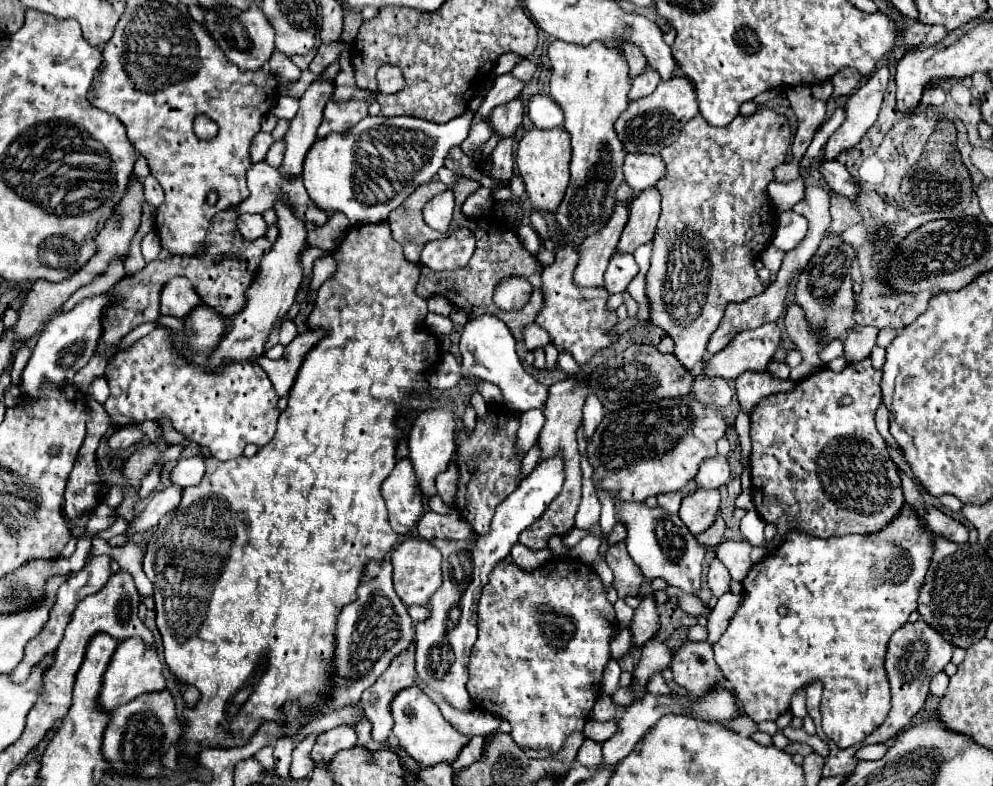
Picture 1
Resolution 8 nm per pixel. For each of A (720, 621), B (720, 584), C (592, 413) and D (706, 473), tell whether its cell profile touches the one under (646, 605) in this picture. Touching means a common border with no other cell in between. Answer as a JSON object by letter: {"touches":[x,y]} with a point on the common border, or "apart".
{"A":"apart","B":"apart","C":"apart","D":"apart"}

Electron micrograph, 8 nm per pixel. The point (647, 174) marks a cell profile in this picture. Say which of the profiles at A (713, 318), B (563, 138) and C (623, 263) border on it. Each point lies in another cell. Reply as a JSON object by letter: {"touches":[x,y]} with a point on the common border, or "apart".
{"A":{"touches":[664,167]},"B":"apart","C":"apart"}

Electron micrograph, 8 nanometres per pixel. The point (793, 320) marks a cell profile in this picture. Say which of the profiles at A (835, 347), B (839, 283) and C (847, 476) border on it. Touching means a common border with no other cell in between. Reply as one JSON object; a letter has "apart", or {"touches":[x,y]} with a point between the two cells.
{"A":{"touches":[819,357]},"B":{"touches":[809,321]},"C":{"touches":[811,373]}}

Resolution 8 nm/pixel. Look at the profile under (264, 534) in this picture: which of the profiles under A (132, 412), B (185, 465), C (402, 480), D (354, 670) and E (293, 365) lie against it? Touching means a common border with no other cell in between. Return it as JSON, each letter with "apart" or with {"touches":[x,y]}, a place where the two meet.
{"A":{"touches":[275,431]},"B":{"touches":[201,477]},"C":{"touches":[385,503]},"D":{"touches":[335,631]},"E":{"touches":[306,354]}}

